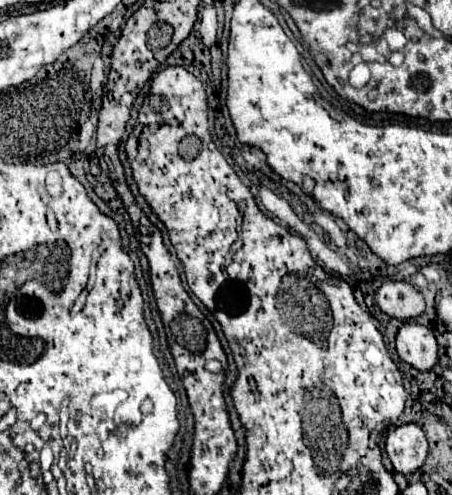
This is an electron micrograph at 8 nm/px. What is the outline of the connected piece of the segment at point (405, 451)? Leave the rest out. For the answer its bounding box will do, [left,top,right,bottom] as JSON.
[386,424,428,474]

